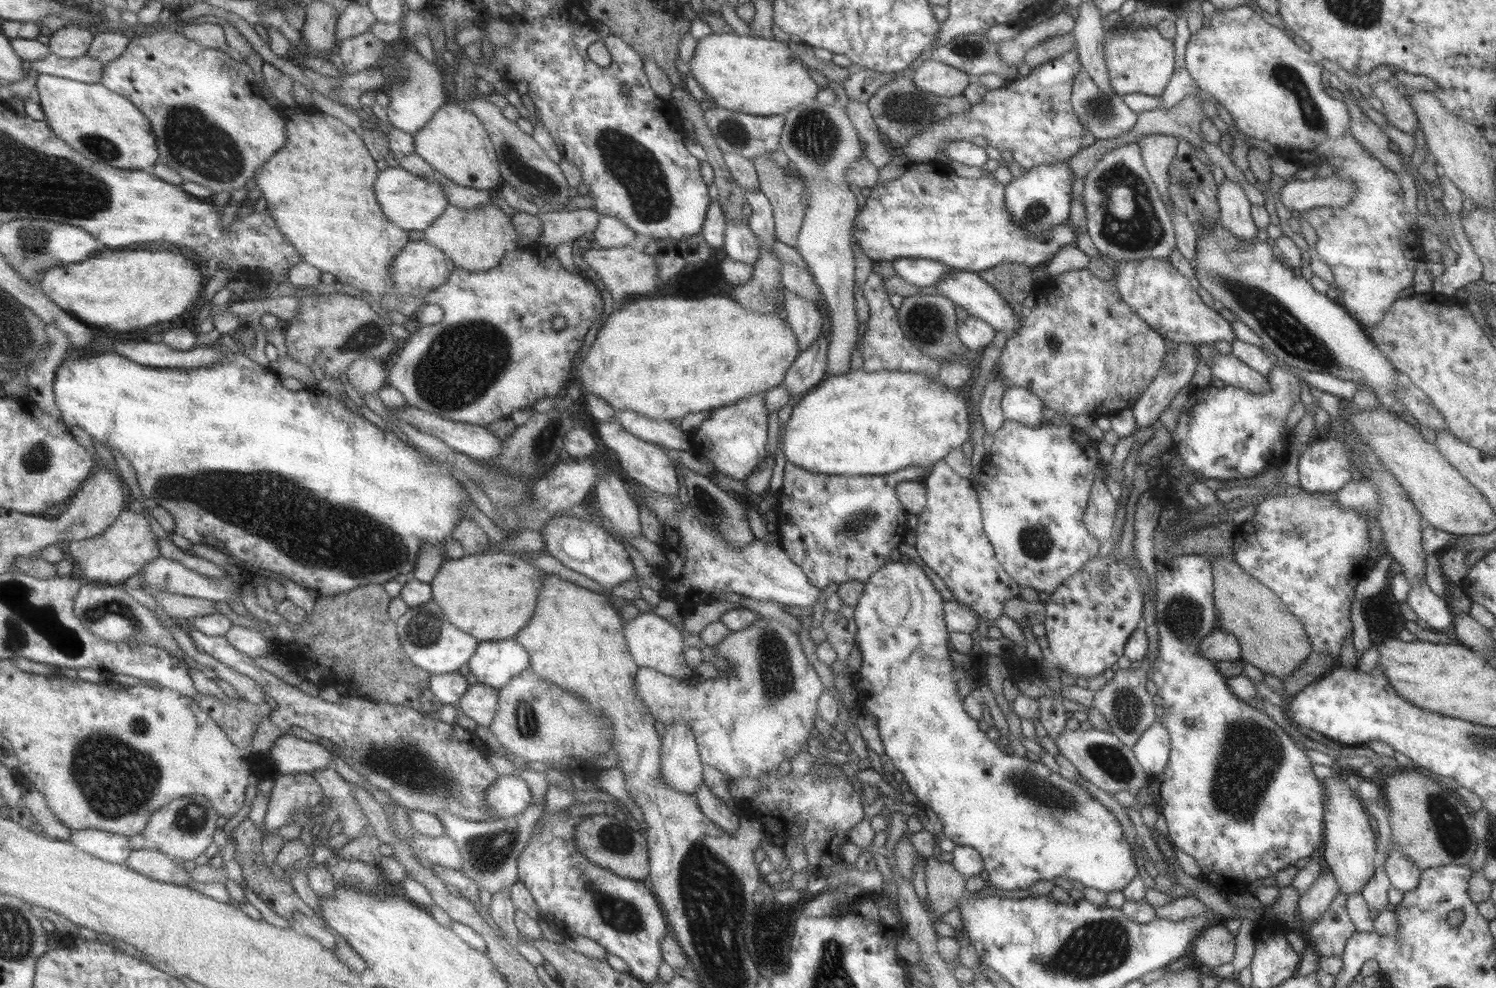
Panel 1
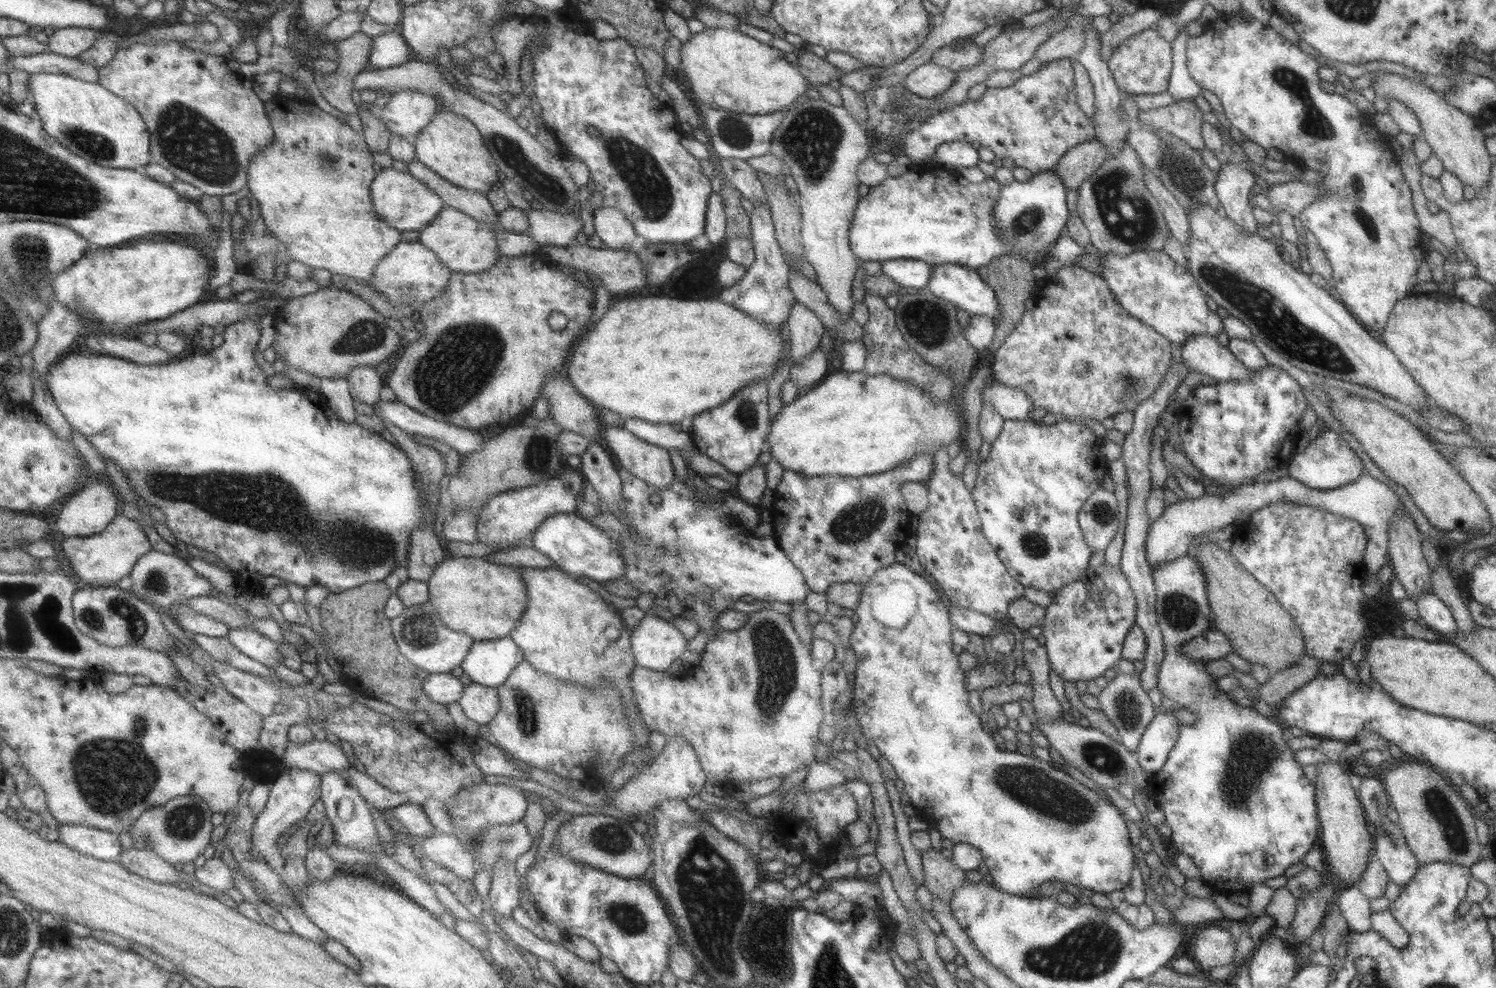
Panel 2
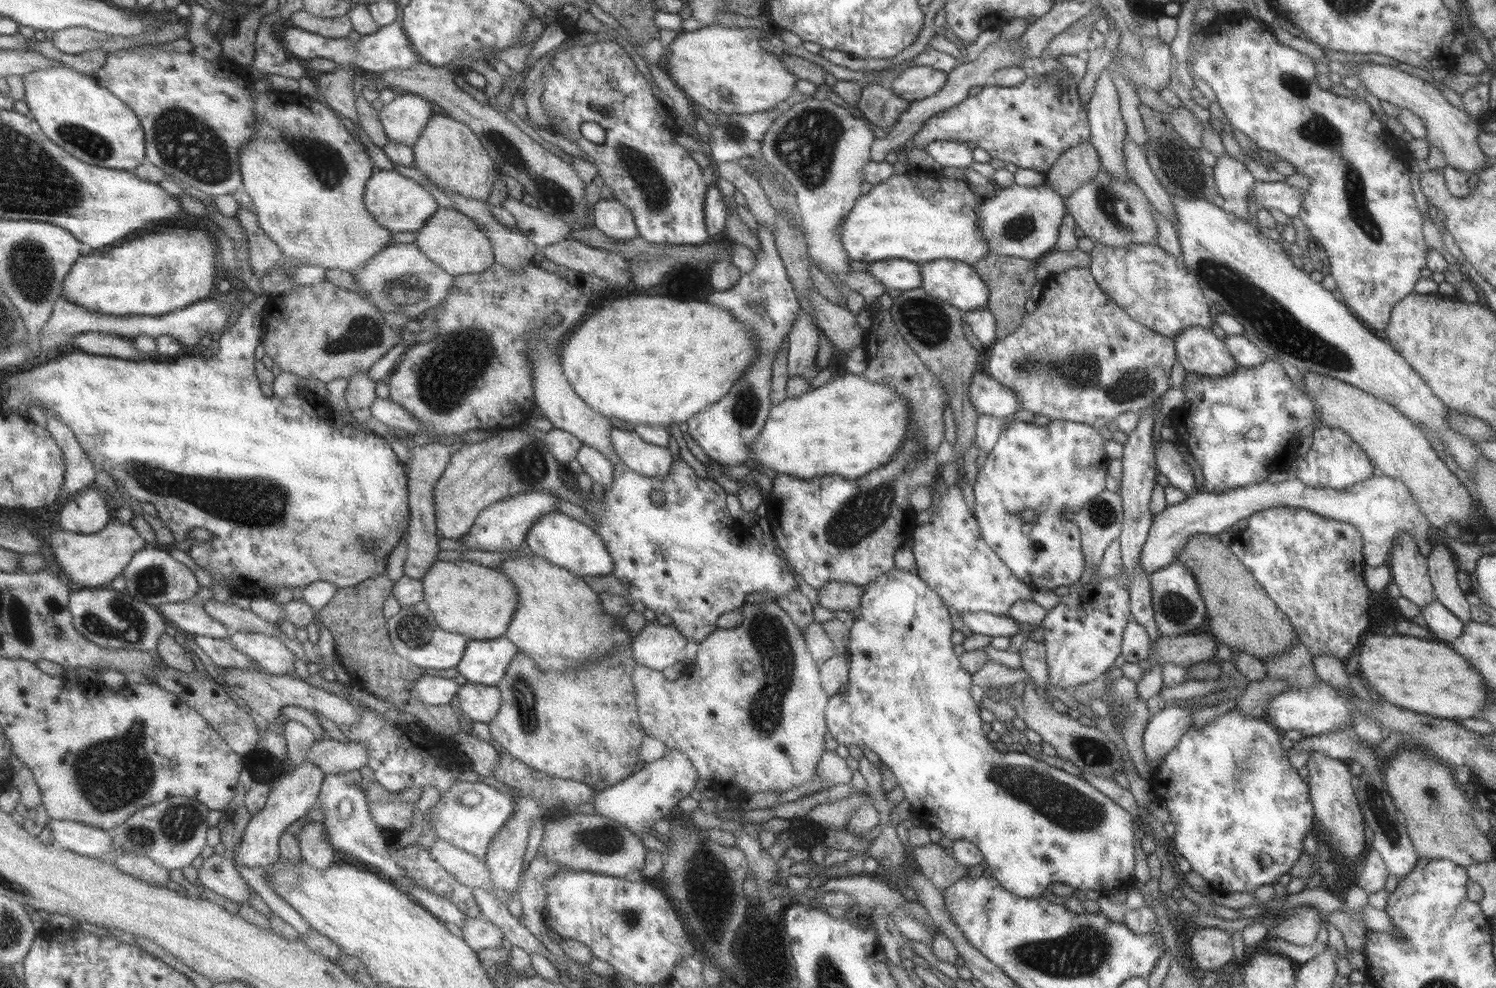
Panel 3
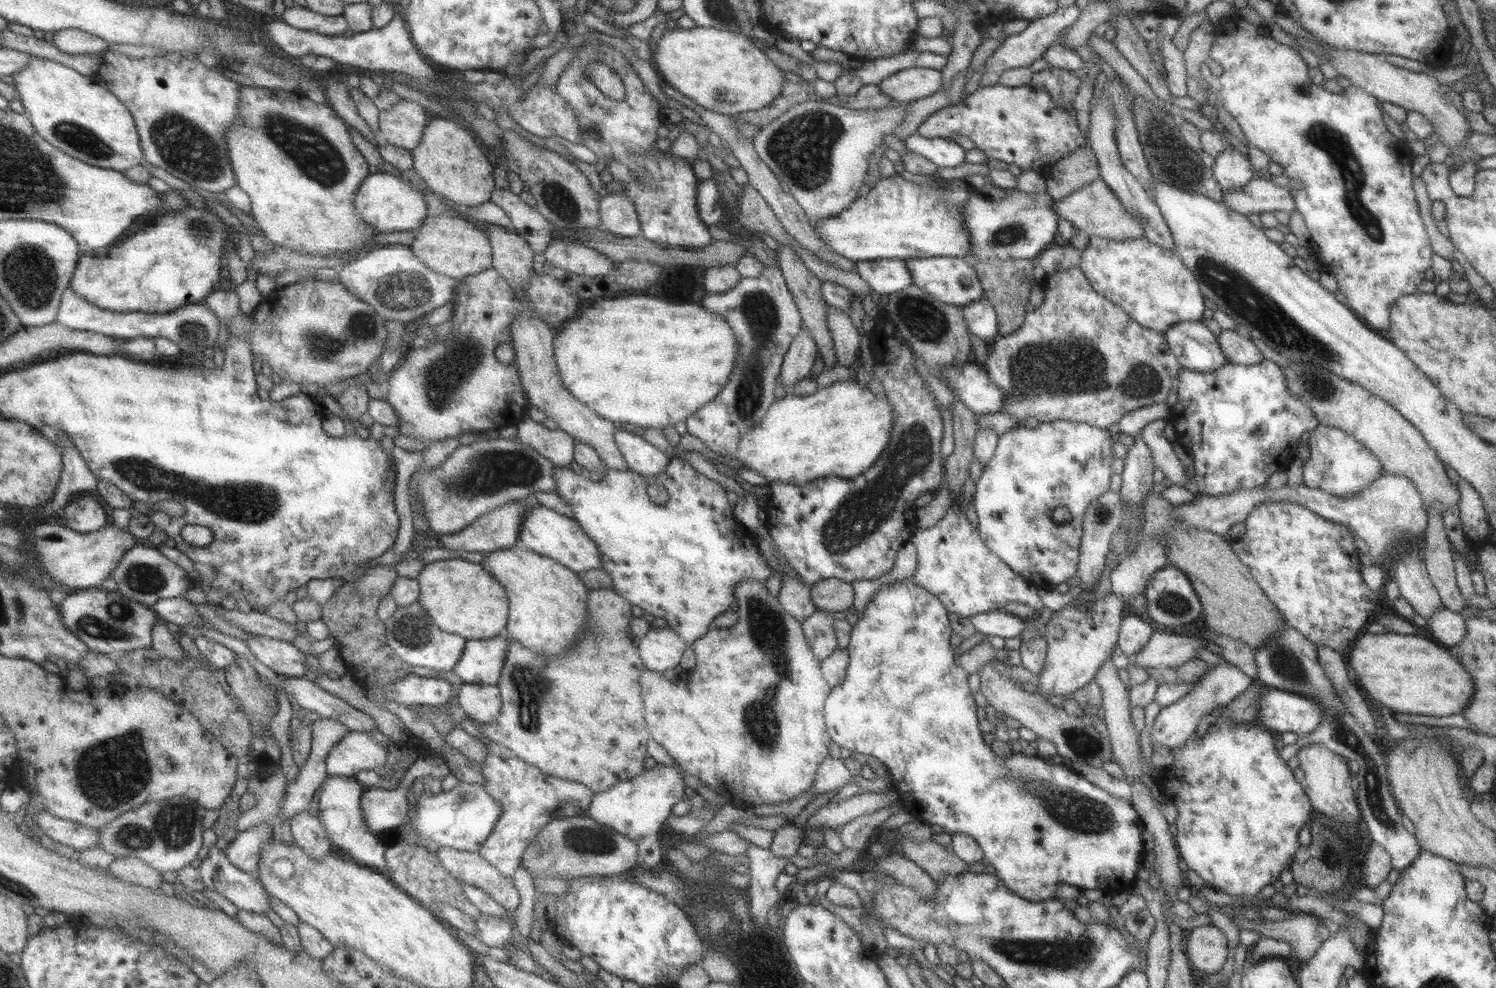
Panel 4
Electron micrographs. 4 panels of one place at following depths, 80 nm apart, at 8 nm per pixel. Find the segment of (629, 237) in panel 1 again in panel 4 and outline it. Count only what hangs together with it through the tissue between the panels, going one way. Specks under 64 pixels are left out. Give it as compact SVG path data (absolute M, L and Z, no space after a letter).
M623 190L615 194L602 193L599 202L601 229L627 238L642 237L634 204Z

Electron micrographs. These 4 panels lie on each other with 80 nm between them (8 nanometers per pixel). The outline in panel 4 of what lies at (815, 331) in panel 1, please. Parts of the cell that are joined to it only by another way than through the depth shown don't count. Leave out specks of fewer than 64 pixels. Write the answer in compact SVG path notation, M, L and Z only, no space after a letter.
M802 327L800 333L791 341L783 355L778 375L784 392L790 394L790 388L799 380L810 377L811 366L815 362L816 346L809 333Z

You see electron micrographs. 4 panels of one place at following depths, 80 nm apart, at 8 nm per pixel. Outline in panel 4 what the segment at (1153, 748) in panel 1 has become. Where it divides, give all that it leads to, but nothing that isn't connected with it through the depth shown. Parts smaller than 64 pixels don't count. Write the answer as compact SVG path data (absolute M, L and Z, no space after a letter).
M1224 661L1222 664L1210 665L1210 667L1194 683L1192 683L1192 687L1186 692L1186 695L1181 696L1179 700L1175 700L1172 704L1159 710L1159 714L1157 714L1151 727L1151 744L1153 744L1153 747L1161 745L1162 747L1170 749L1179 748L1182 744L1185 744L1185 741L1188 738L1194 736L1197 724L1199 724L1199 721L1203 716L1207 716L1215 709L1219 710L1219 708L1229 705L1229 702L1231 702L1238 694L1247 690L1247 687L1252 681L1253 679L1251 677L1245 675L1239 668L1227 661Z

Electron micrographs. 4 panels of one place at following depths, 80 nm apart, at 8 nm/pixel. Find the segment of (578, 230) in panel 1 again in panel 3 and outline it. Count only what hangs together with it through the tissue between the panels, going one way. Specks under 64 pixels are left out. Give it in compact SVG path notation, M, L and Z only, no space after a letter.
M506 195L501 206L515 219L515 230L524 235L537 249L569 239L571 227L556 216L547 216L537 207L525 205L521 200Z

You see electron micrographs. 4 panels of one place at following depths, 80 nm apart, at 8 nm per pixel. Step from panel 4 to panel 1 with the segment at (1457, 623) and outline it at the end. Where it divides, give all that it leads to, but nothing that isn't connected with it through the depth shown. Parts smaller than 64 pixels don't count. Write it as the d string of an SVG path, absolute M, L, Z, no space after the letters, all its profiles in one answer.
M1425 580L1417 587L1411 587L1404 602L1415 612L1417 619L1422 620L1429 629L1450 631L1454 623L1450 606L1431 592Z

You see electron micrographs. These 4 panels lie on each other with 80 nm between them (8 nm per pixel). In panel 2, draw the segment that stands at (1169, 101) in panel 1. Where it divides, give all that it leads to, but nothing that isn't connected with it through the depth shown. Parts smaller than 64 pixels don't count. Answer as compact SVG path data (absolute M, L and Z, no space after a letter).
M1185 28L1179 29L1177 36L1170 42L1172 67L1166 92L1174 101L1191 100L1197 94L1201 94L1201 88L1191 78L1186 67L1185 51L1189 37Z

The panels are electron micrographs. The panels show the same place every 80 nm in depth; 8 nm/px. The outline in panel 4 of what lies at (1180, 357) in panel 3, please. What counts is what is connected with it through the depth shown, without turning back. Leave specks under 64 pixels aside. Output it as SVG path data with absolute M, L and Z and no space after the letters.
M1202 321L1175 323L1161 333L1178 364L1187 370L1213 372L1227 363L1216 335Z

